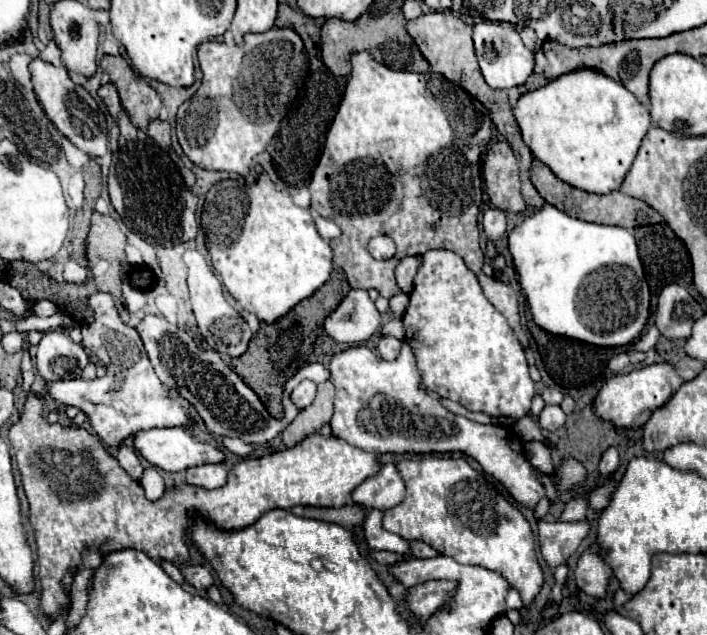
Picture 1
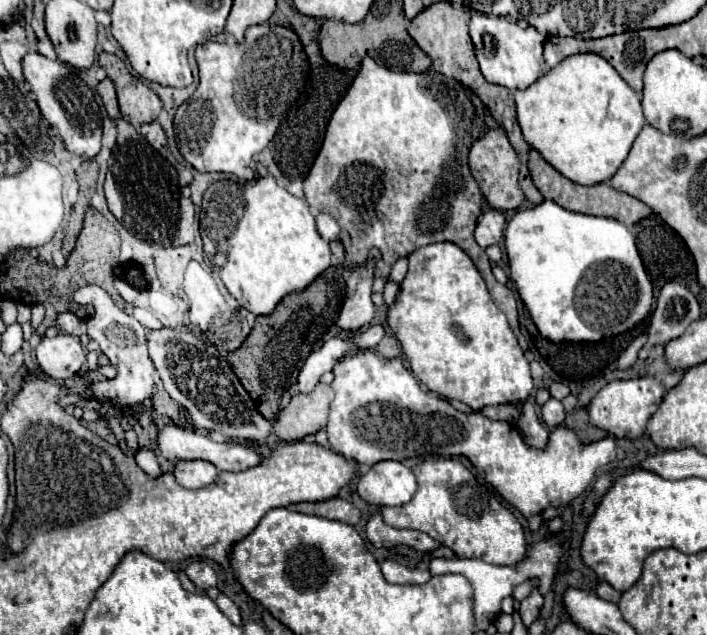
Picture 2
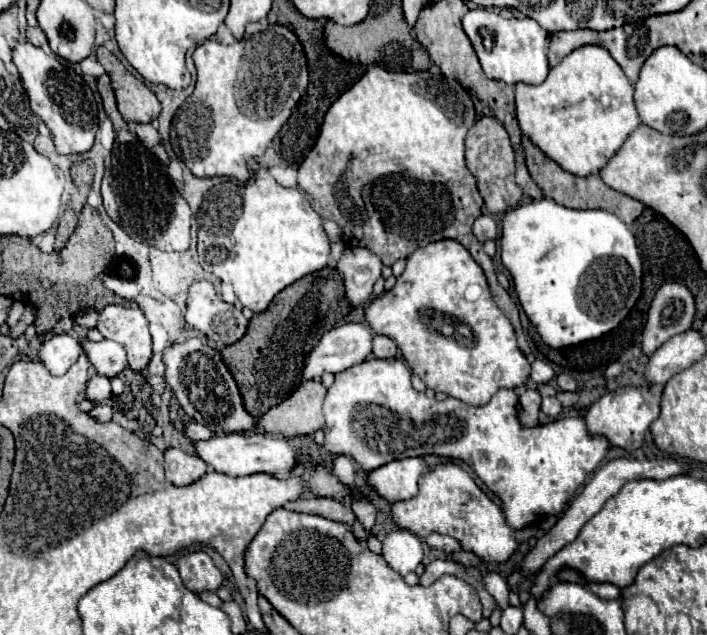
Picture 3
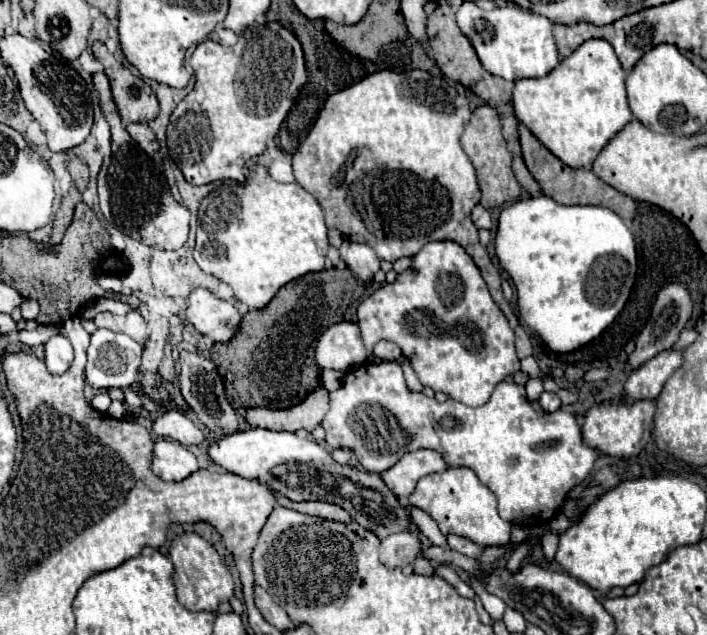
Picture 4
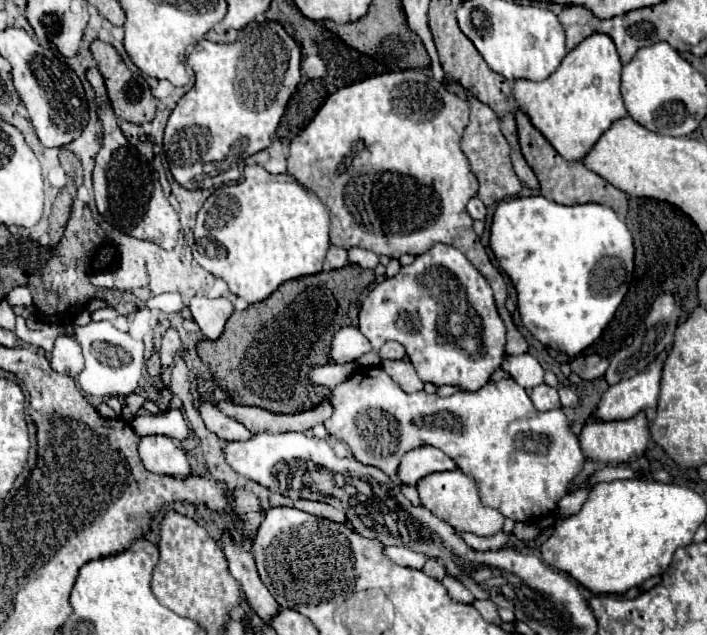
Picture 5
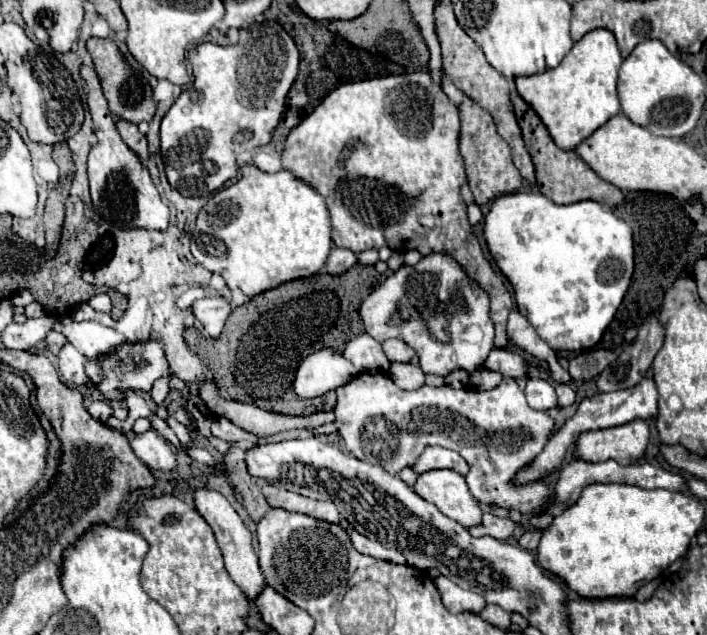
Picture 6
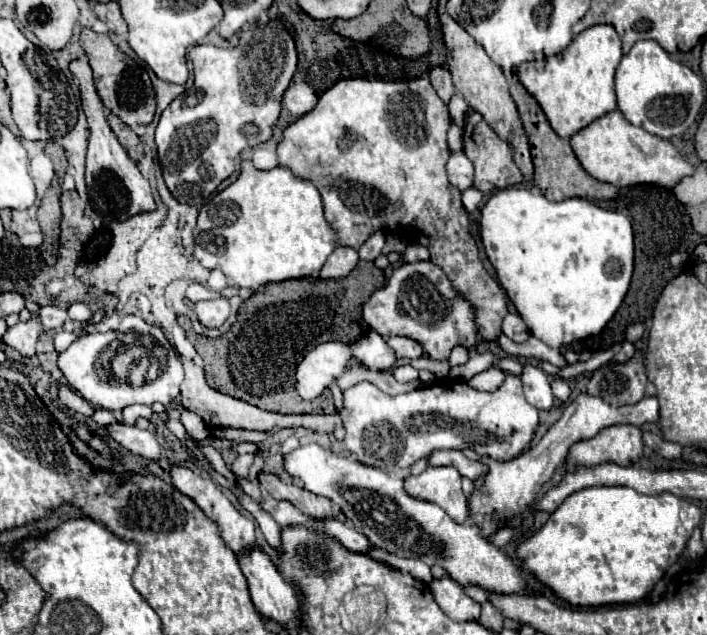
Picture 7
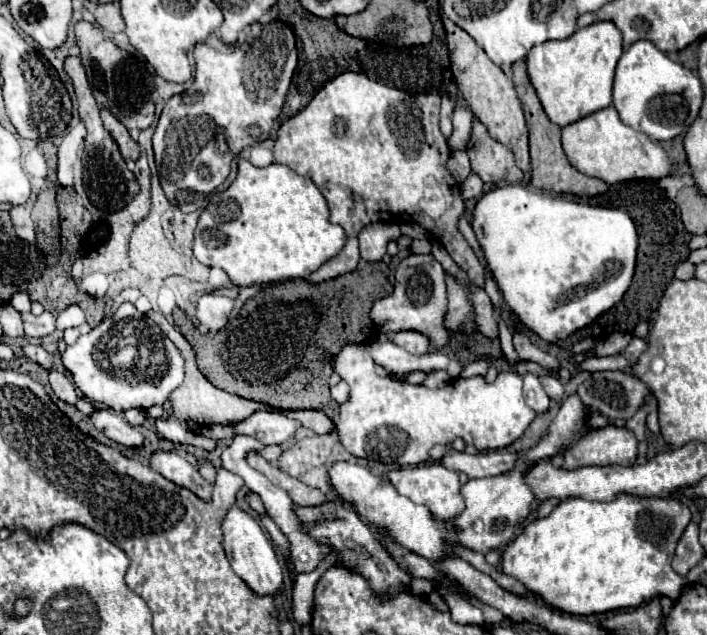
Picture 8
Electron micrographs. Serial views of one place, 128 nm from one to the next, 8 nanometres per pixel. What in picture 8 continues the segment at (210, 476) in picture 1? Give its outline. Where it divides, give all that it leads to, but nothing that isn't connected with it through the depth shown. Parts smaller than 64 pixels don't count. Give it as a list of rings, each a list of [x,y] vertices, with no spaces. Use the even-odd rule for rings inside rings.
[[[98,408],[90,414],[92,424],[96,426],[96,430],[100,430],[106,438],[122,444],[122,446],[140,446],[144,442],[142,434],[130,426],[124,418],[120,418],[116,412],[108,410],[108,408]]]

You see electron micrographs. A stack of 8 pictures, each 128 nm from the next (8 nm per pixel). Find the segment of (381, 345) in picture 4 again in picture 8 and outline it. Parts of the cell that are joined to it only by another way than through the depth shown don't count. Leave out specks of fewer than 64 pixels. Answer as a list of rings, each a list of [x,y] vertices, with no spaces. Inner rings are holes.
[[[402,330],[402,332],[394,332],[394,334],[390,332],[388,338],[412,354],[426,354],[430,350],[428,336],[424,336],[422,332],[416,332],[416,330]]]

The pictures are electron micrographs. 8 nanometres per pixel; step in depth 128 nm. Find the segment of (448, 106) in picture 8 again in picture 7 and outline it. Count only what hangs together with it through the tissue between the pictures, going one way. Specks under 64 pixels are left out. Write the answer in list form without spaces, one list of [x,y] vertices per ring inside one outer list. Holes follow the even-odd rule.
[[[432,68],[430,72],[430,82],[432,86],[436,88],[438,96],[448,104],[452,94],[454,94],[454,84],[452,84],[452,78],[450,78],[450,72],[446,68]],[[450,124],[448,146],[450,146],[450,150],[462,150],[462,128],[456,124]]]

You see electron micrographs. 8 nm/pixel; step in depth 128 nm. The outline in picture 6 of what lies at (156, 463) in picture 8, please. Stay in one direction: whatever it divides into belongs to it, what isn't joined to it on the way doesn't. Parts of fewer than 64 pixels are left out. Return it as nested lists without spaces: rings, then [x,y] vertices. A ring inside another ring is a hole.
[[[204,486],[204,488],[196,488],[192,492],[192,496],[194,496],[196,510],[200,512],[200,516],[214,530],[214,536],[216,536],[216,542],[218,542],[218,546],[222,550],[228,574],[234,578],[234,582],[244,590],[244,594],[250,600],[256,600],[256,596],[262,592],[266,580],[264,580],[264,574],[262,574],[262,570],[258,566],[258,556],[256,556],[254,546],[252,546],[252,532],[244,526],[242,518],[236,514],[236,510],[230,506],[230,502],[220,492]]]

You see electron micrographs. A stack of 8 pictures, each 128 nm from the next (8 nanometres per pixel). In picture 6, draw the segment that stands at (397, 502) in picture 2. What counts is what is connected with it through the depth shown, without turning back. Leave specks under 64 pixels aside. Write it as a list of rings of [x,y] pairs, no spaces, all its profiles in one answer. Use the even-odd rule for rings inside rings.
[[[428,446],[420,454],[418,462],[414,464],[414,470],[416,470],[416,474],[422,474],[428,470],[436,470],[436,468],[450,468],[462,476],[466,476],[466,472],[470,470],[466,460],[462,460],[462,456],[458,452],[442,448],[442,446]]]

